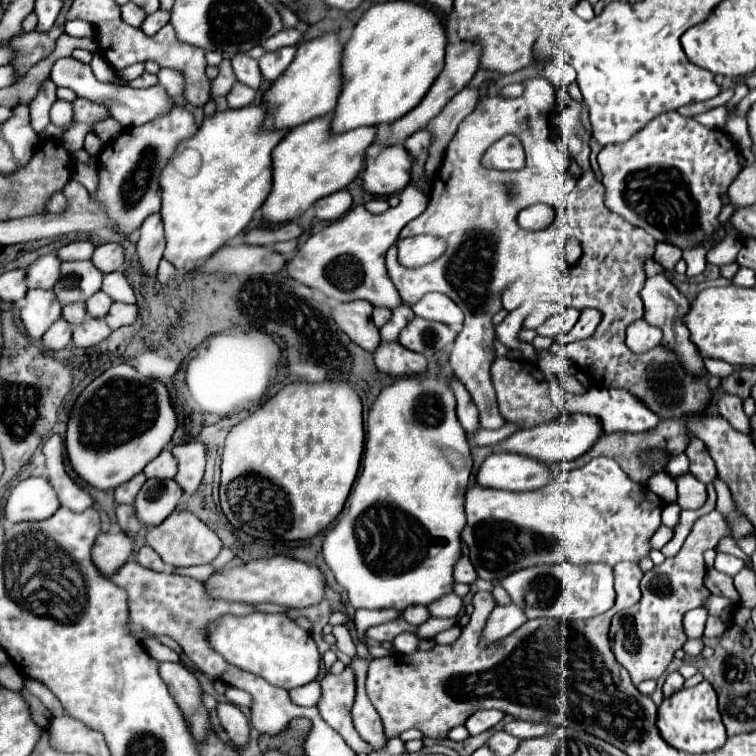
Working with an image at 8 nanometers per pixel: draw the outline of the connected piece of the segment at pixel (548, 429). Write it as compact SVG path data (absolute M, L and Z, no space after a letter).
M575 413L575 417L559 415L557 419L553 419L545 425L521 429L521 431L513 433L511 437L507 437L505 443L501 443L501 447L503 447L503 451L515 451L521 455L537 457L539 461L545 461L545 463L561 463L561 461L573 461L573 459L585 455L597 443L597 439L601 435L603 435L603 427L597 417L585 415L585 413Z

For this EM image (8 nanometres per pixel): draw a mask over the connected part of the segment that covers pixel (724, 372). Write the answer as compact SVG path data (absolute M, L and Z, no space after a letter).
M705 361L705 367L709 369L711 375L715 375L715 377L719 377L719 379L725 379L725 377L729 377L729 375L735 371L733 365L723 363L723 361Z

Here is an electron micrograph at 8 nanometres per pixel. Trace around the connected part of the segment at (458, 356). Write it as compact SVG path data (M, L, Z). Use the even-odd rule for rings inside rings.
M485 97L475 111L461 121L455 137L447 145L439 173L431 181L431 201L427 211L407 223L399 235L435 235L445 239L447 253L443 255L443 261L417 269L405 269L397 261L397 247L393 245L387 251L387 271L407 305L413 305L423 295L437 291L451 297L465 313L463 329L451 347L449 363L457 379L467 387L471 399L475 401L479 409L479 425L485 429L499 429L505 425L505 419L497 409L495 389L489 375L491 363L495 361L495 327L491 319L503 309L503 289L525 273L527 251L539 241L537 237L529 237L529 231L519 227L517 215L521 209L535 203L547 203L553 209L563 209L565 193L569 193L577 183L577 177L569 169L569 161L559 151L559 145L553 145L549 151L549 147L539 149L531 143L525 107L515 107L515 99L511 97ZM505 135L515 135L521 139L529 161L519 171L485 169L481 165L481 155L489 145Z

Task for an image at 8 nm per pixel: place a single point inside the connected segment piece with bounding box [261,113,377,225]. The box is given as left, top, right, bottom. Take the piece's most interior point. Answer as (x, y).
(311, 162)

